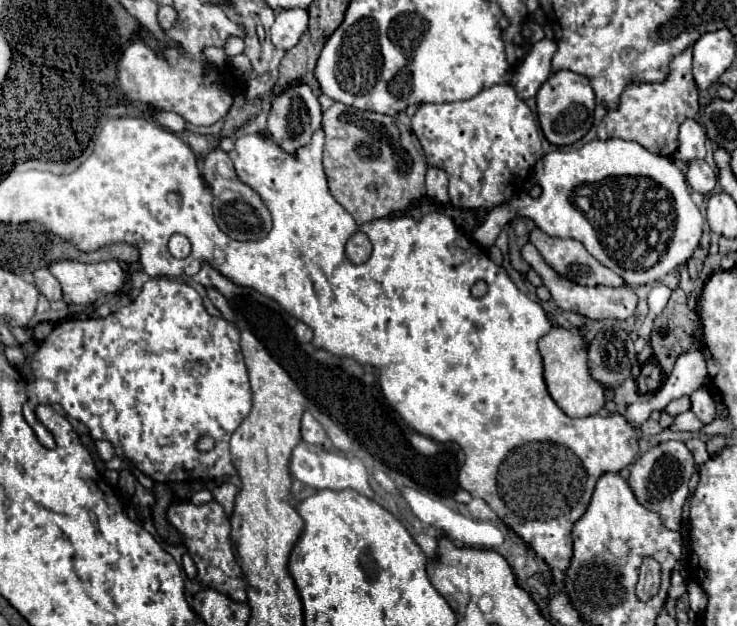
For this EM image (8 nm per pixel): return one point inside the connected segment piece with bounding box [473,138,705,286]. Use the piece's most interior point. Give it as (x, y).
(631, 209)

